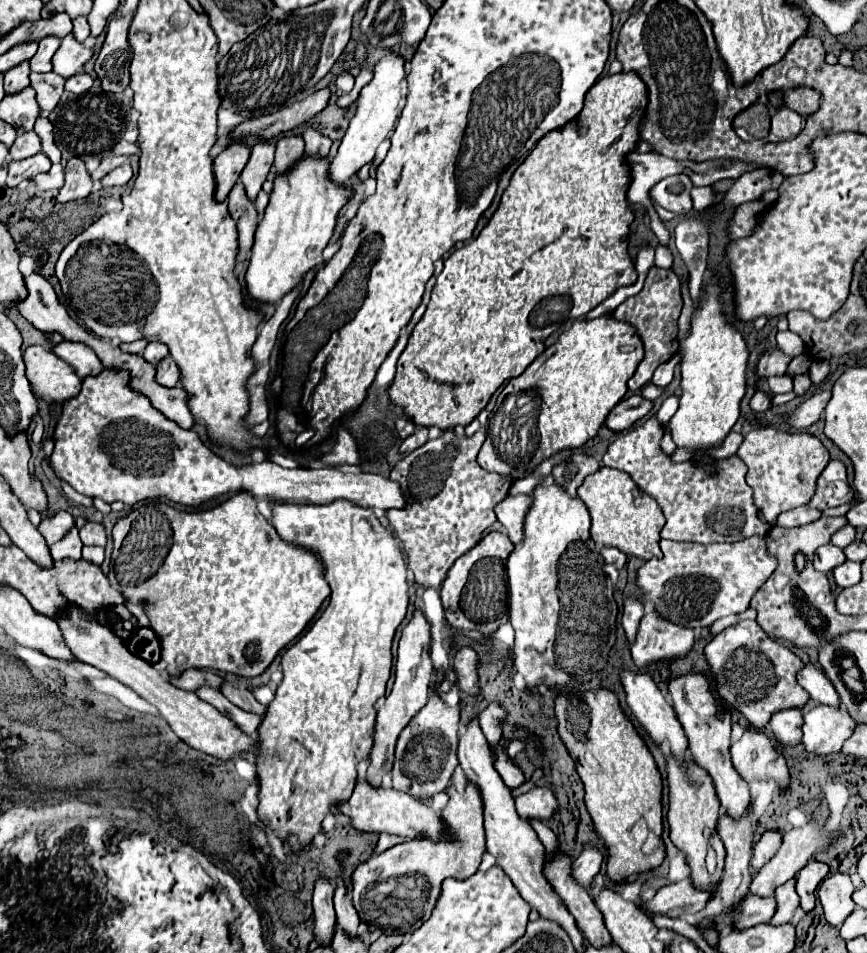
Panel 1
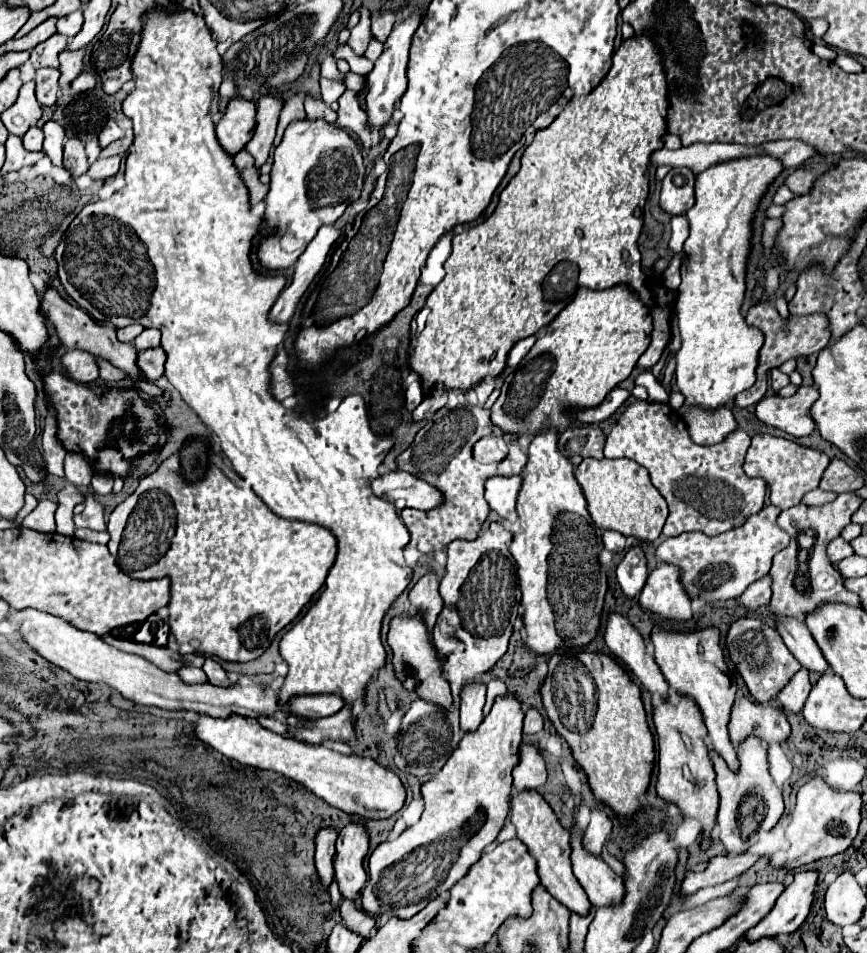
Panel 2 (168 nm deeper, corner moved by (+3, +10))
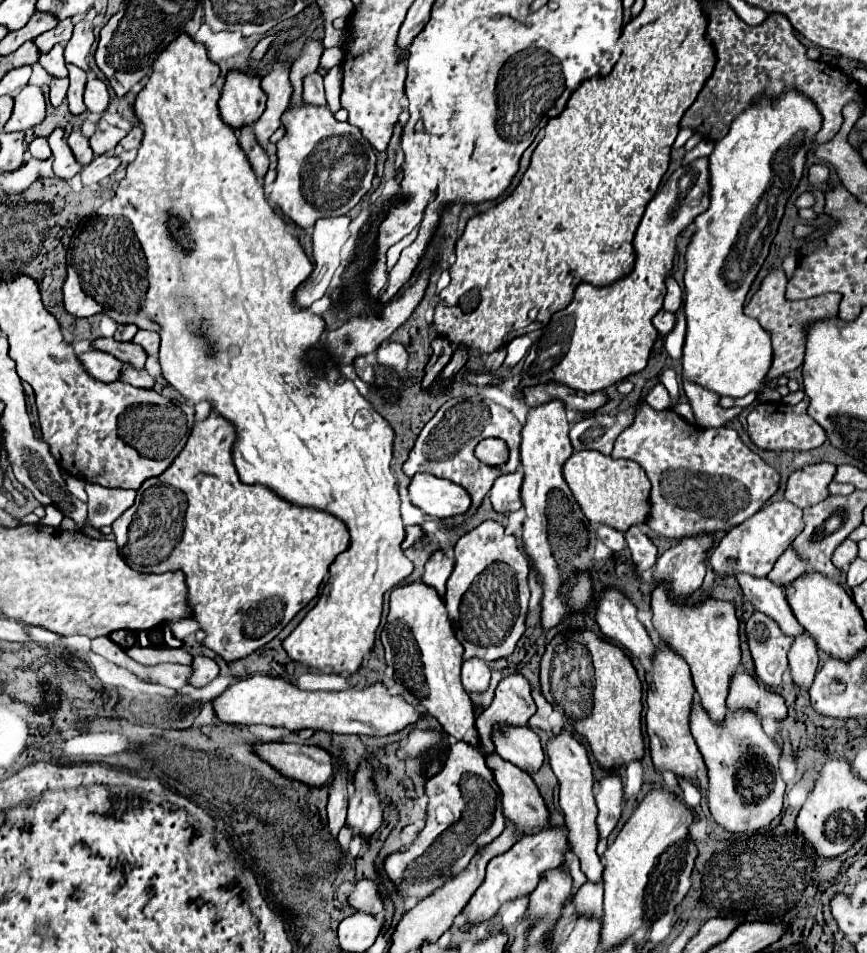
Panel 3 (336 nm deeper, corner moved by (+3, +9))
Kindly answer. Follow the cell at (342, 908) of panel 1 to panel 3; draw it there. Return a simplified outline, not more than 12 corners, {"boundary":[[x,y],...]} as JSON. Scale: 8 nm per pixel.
{"boundary":[[362,761],[354,777],[346,827],[370,839],[382,825],[382,809]]}

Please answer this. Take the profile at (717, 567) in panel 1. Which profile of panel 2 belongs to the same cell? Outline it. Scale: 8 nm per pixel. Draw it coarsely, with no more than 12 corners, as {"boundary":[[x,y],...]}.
{"boundary":[[768,504],[740,528],[668,538],[692,600],[738,598],[790,536]]}

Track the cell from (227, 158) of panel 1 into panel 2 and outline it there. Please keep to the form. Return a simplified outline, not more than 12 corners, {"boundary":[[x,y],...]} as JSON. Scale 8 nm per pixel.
{"boundary":[[232,98],[216,134],[234,156],[256,126],[256,104]]}

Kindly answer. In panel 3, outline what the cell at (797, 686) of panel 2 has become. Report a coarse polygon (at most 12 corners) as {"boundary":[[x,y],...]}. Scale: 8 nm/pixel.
{"boundary":[[808,633],[788,653],[790,675],[808,691],[818,667],[818,649]]}

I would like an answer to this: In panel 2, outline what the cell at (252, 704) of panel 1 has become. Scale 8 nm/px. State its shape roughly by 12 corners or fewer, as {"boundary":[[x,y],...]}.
{"boundary":[[206,658],[202,670],[214,686],[230,686],[224,668]]}

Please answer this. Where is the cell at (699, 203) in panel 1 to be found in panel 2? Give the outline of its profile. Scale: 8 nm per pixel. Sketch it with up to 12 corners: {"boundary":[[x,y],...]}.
{"boundary":[[784,166],[696,176],[676,300],[690,406],[756,382],[764,334],[740,306],[754,214]]}

